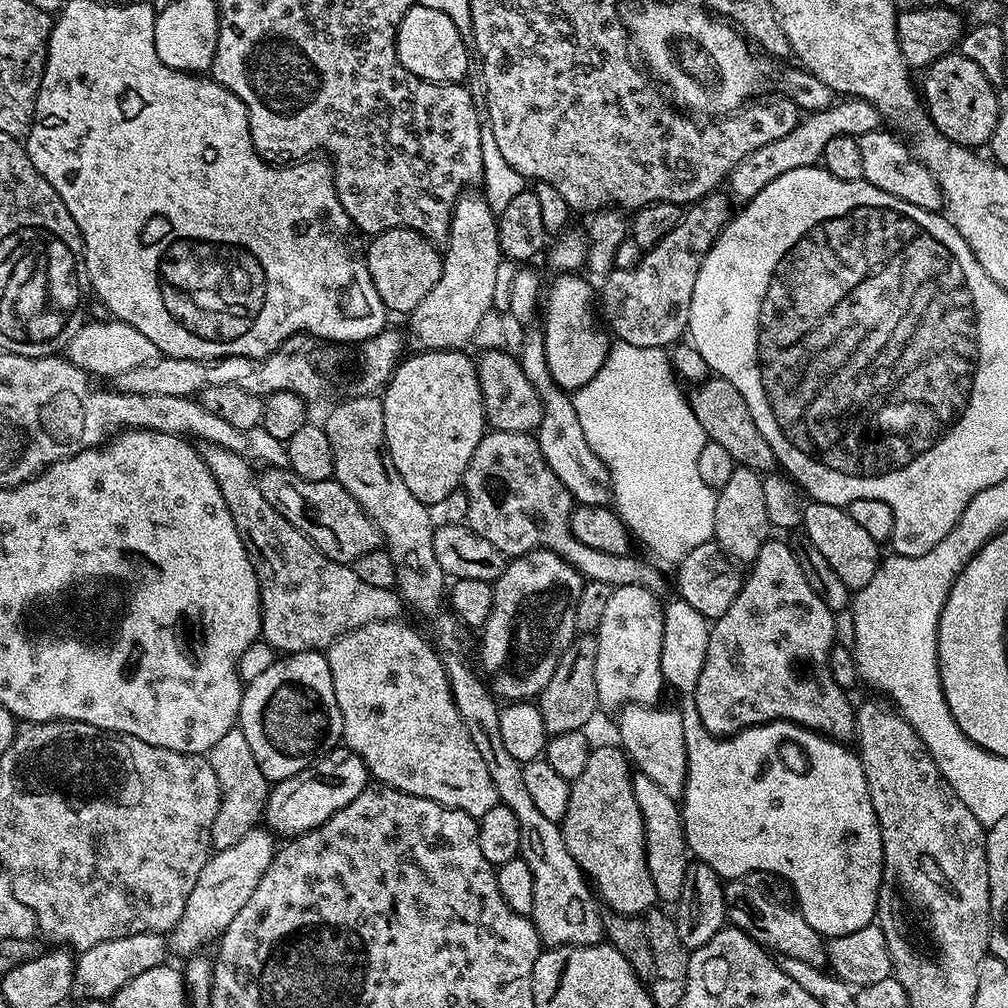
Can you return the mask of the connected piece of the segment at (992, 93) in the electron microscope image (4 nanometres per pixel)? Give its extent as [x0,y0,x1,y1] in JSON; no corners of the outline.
[922,50,998,149]

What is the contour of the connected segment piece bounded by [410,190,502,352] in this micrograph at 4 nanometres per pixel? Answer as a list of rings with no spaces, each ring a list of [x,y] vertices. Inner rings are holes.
[[[468,190],[463,196],[456,199],[448,231],[448,243],[442,252],[444,257],[442,274],[438,278],[438,282],[434,282],[434,290],[430,290],[430,294],[423,296],[416,309],[410,313],[410,320],[412,320],[410,344],[411,347],[413,344],[413,349],[425,352],[446,352],[460,350],[471,345],[475,338],[475,332],[478,330],[478,322],[497,303],[494,298],[494,278],[498,278],[498,266],[502,259],[498,230],[496,229],[498,216],[491,212],[483,195],[475,196],[474,193],[475,191]]]

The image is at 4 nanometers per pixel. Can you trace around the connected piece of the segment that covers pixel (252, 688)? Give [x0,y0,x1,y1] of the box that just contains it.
[238,650,344,782]

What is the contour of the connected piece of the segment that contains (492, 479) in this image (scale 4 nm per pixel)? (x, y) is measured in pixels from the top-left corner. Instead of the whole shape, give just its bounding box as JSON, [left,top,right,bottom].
[462,431,670,594]

